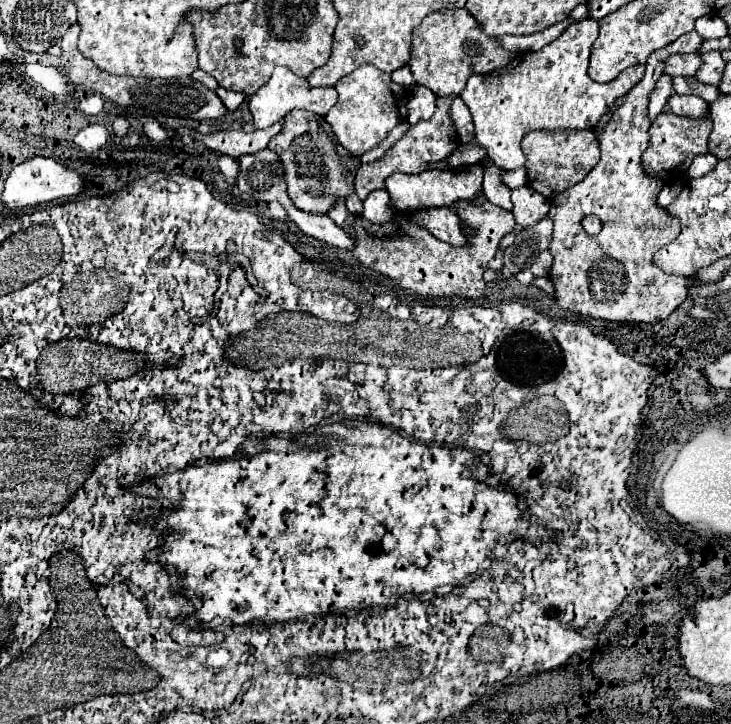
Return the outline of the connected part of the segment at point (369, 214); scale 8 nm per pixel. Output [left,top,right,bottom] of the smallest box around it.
[362,189,394,223]

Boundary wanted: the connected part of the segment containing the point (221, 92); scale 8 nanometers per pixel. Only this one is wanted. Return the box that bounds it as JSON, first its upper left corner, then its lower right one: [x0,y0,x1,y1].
[216,87,244,111]

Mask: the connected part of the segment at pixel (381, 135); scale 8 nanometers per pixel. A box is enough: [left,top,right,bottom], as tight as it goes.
[324,65,412,157]

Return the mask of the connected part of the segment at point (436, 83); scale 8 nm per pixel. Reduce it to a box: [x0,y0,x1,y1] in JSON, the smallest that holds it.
[408,9,512,97]

